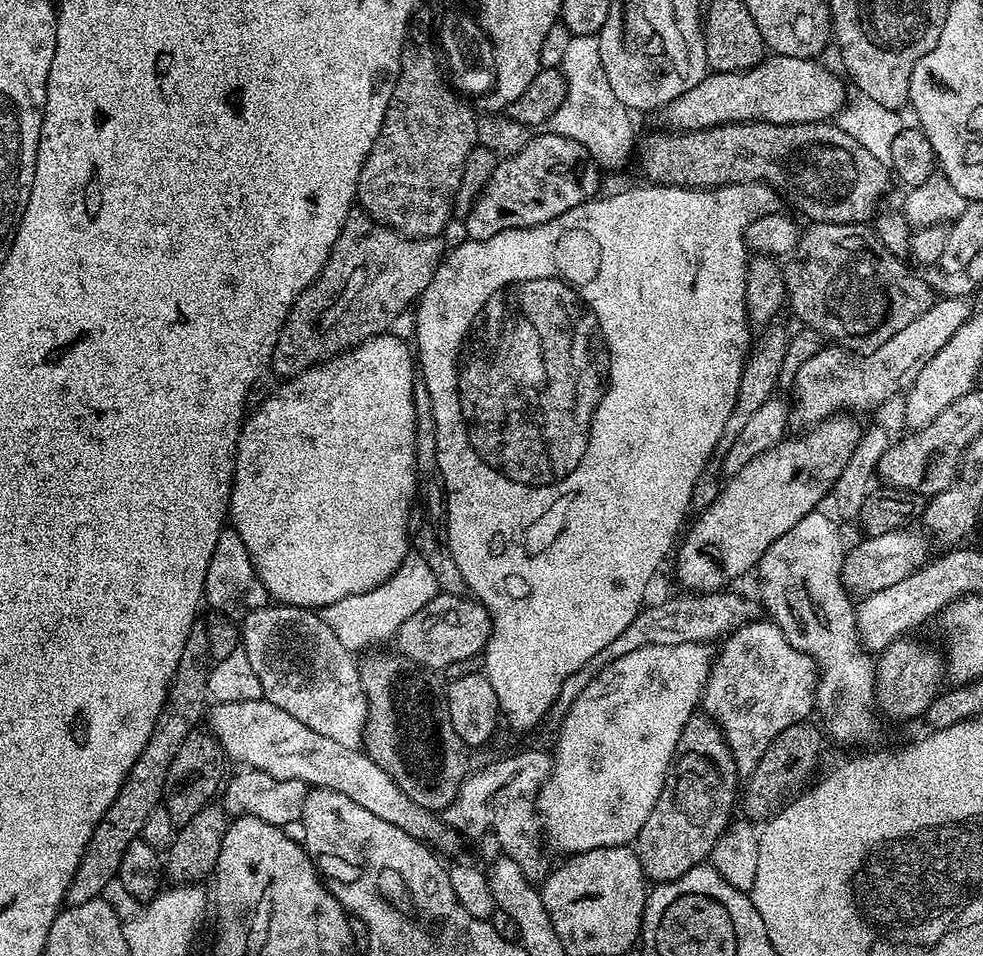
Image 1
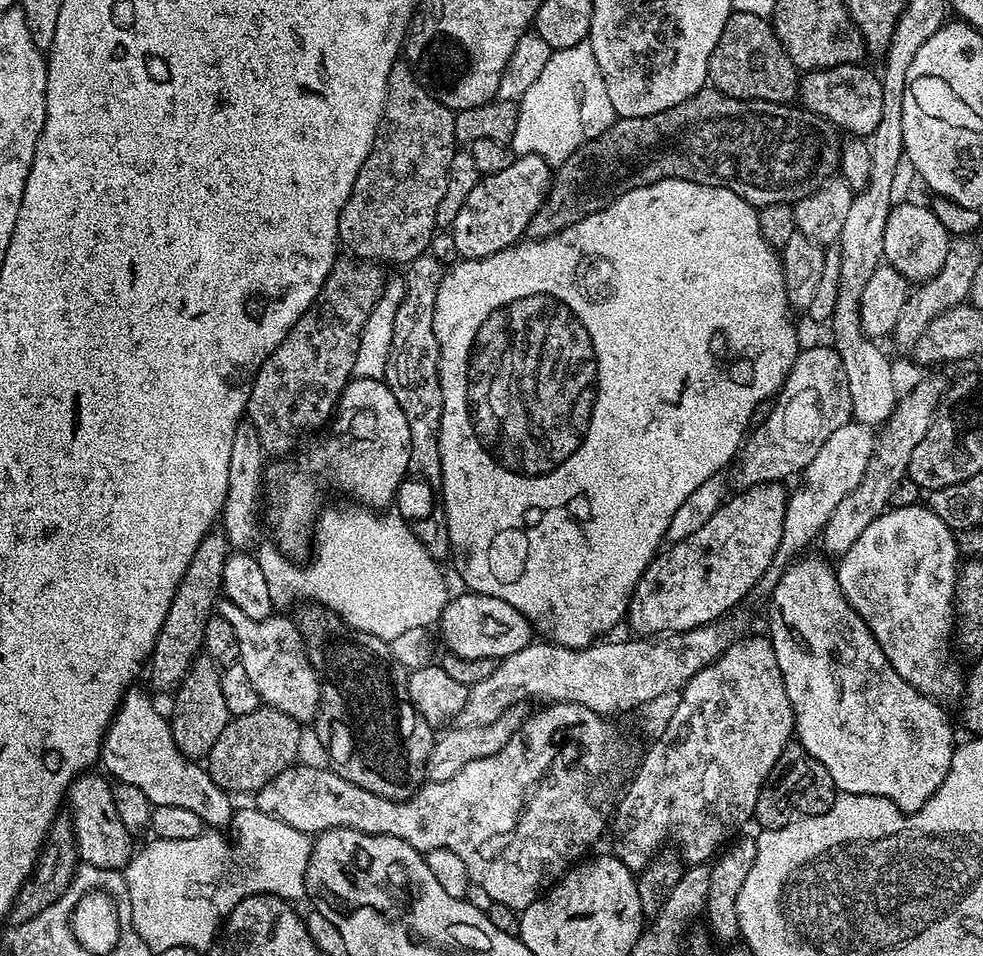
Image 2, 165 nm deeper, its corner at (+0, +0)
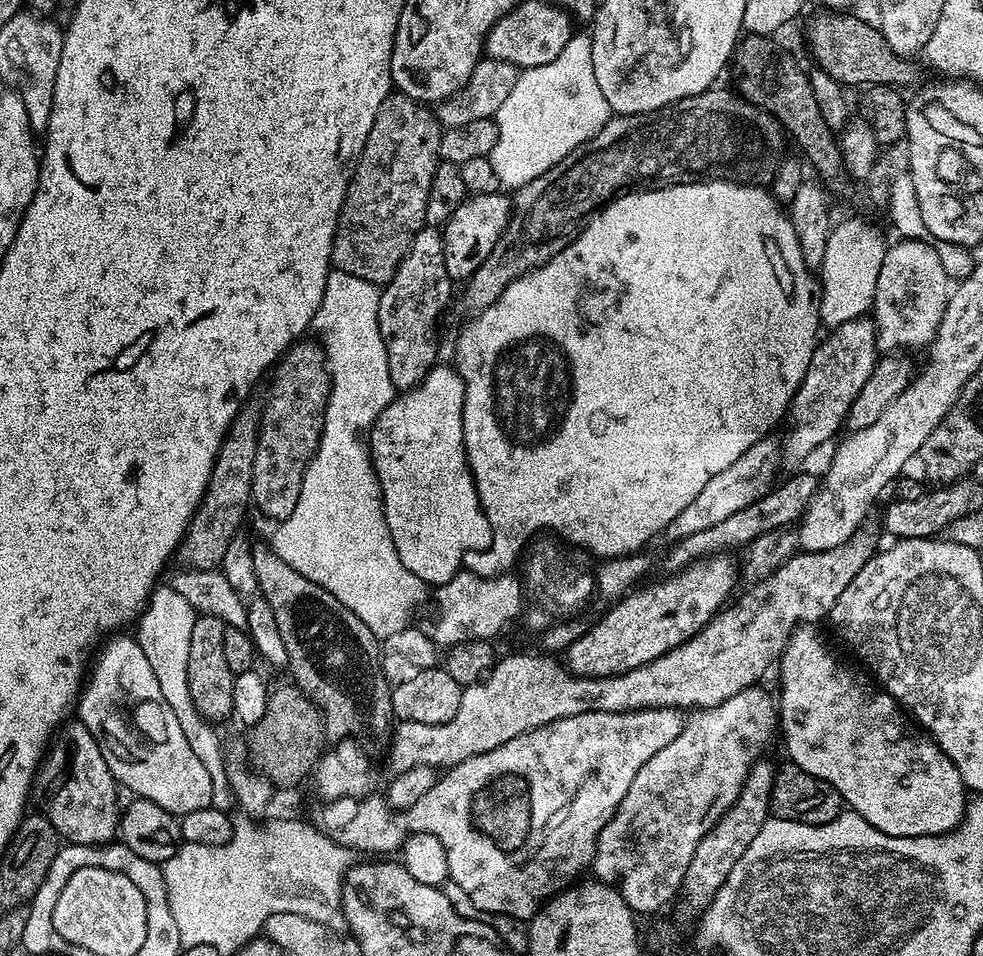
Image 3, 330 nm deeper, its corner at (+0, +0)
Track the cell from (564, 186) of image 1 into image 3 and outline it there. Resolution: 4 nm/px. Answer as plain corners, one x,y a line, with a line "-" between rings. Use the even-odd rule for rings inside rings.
503,191
494,194
469,195
450,214
450,218
442,225
444,233
444,258
446,260
446,274
453,282
463,282
490,258
490,250
502,238
502,230
508,225
508,219
512,217
512,205
514,203
511,195

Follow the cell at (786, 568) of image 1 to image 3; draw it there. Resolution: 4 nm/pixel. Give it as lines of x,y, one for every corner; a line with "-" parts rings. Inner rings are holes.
811,623
802,624
799,628
795,628
792,632
792,637
786,642
784,652
781,654
778,661
778,669
780,668
780,696
778,692
778,728
782,733
782,740
784,736
785,746
788,747
787,759
791,761
791,763
797,764
802,770
806,770
806,774
814,774
814,778
822,778
822,782
830,782
830,786
834,786
834,790
838,790
841,801
843,801
843,803
847,805
851,811
858,813
862,818
866,818
866,822
870,822
870,826
874,826
878,830
882,830
882,834
890,834
891,836
943,836
945,832
951,832
953,828
960,825
960,819
964,817
964,810
966,807
966,789
964,787
964,779
962,778
962,774
958,774
958,766
954,766
954,762
950,762
948,755
946,755
944,751
938,747
935,740
933,740
927,732
921,730
915,723
910,722
909,717
906,715
905,709
901,708
899,702
897,702
897,700
895,700
895,698
893,698
889,692
881,690
875,683
869,682
869,684
867,684
867,682
864,681
860,676
843,676
843,674
840,673
839,666
836,665
835,654
828,649
827,642
820,637
820,632
816,628
819,627
813,626

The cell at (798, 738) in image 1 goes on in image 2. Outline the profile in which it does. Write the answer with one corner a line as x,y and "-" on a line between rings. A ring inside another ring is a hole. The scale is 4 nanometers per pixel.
793,742
782,750
778,762
774,762
774,770
770,770
758,794
754,820
760,823
761,829
765,829
781,828
805,816
821,816
830,810
837,795
830,770
826,770
826,766
822,766
822,762
811,756
799,742

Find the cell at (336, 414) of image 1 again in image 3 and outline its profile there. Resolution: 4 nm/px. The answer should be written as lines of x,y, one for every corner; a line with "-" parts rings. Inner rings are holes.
455,367
432,368
421,384
401,391
382,410
370,429
370,455
376,476
380,480
380,494
384,498
384,515
401,516
405,520
404,540
408,544
432,544
432,580
439,586
450,582
464,568
468,552
488,548
492,541
492,527
480,505
480,495
468,465
464,449
462,410
464,383

